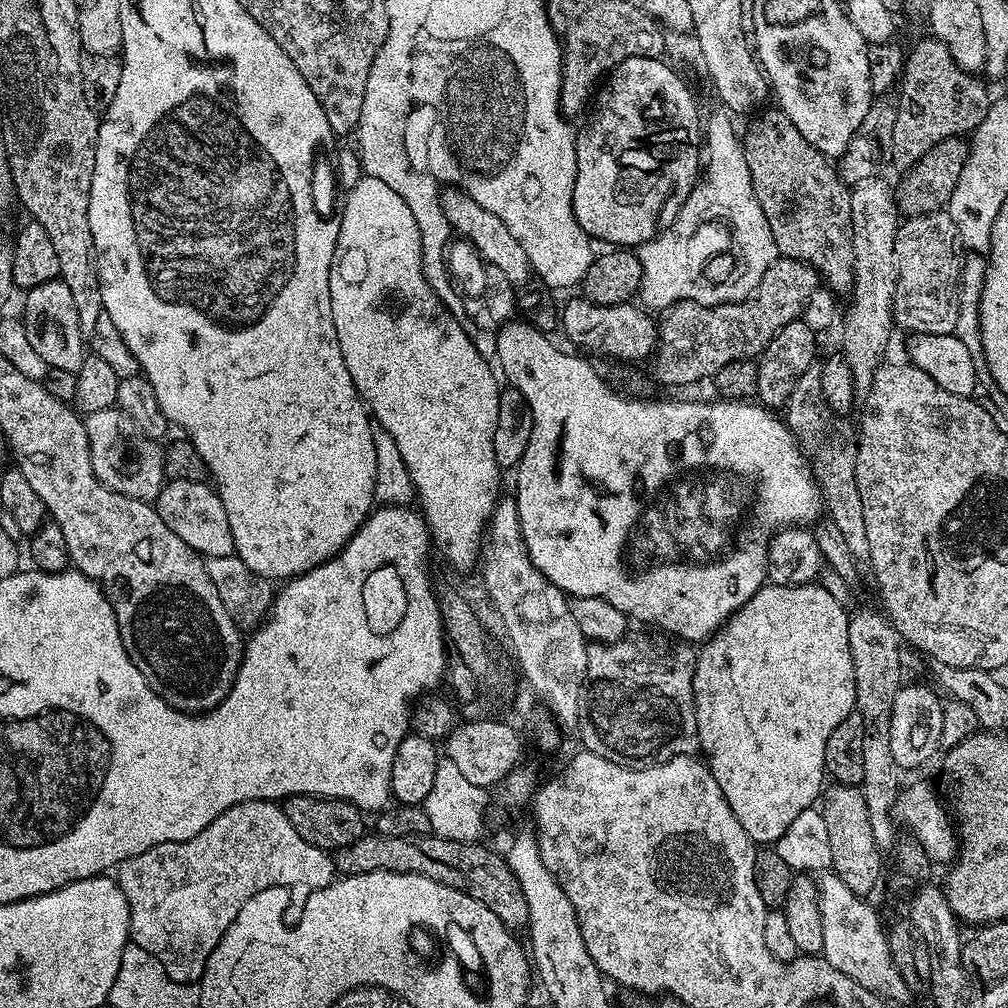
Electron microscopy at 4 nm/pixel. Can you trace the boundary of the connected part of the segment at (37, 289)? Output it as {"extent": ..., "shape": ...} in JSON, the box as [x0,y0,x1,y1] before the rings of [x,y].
{"extent":[22,279,86,371],"shape":[[[54,279],[50,282],[42,282],[42,286],[34,286],[23,293],[24,313],[22,319],[26,326],[26,338],[34,345],[34,351],[41,356],[42,362],[46,362],[49,368],[58,370],[76,371],[82,366],[86,355],[86,337],[82,334],[78,322],[78,310],[74,306],[74,298],[70,294],[70,286],[62,279]]]}

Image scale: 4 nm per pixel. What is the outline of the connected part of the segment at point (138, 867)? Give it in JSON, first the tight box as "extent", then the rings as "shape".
{"extent":[118,800,334,985],"shape":[[[243,800],[230,806],[202,834],[182,842],[166,842],[125,860],[119,865],[118,883],[126,894],[130,906],[130,940],[142,946],[158,962],[164,965],[166,974],[179,984],[195,985],[208,969],[214,946],[226,934],[226,930],[238,918],[238,910],[258,894],[258,890],[271,888],[324,888],[334,879],[334,860],[318,846],[310,846],[286,818],[283,807],[271,800]]]}

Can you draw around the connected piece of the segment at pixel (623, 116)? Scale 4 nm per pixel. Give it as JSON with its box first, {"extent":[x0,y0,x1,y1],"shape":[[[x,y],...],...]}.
{"extent":[572,56,702,250],"shape":[[[635,56],[626,58],[617,68],[607,73],[606,79],[599,85],[594,96],[594,107],[591,109],[592,121],[588,128],[579,129],[576,132],[576,161],[578,170],[574,178],[574,198],[572,199],[572,209],[574,218],[578,226],[593,241],[605,240],[605,245],[619,246],[624,250],[632,250],[637,246],[645,244],[647,240],[652,240],[660,235],[663,229],[669,228],[678,214],[678,210],[686,202],[690,190],[696,184],[698,173],[702,168],[702,112],[696,109],[696,100],[692,97],[690,89],[684,85],[684,80],[671,68],[671,63],[663,64],[663,59],[655,56]]]}

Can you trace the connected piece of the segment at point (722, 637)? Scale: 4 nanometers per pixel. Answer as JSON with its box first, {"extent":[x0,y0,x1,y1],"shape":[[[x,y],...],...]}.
{"extent":[692,582,856,845],"shape":[[[768,582],[756,591],[754,598],[750,598],[750,602],[742,605],[714,635],[708,637],[706,643],[699,649],[692,679],[696,707],[696,733],[700,739],[699,751],[708,769],[714,774],[714,782],[722,786],[722,794],[730,810],[734,810],[734,818],[742,822],[742,830],[746,830],[748,837],[757,845],[775,845],[776,840],[782,838],[782,834],[786,834],[786,826],[790,826],[790,822],[794,822],[794,818],[798,818],[802,810],[813,807],[821,799],[822,785],[825,783],[823,780],[826,780],[824,771],[826,738],[830,738],[834,726],[838,726],[838,722],[842,722],[842,718],[846,718],[856,706],[856,679],[854,678],[854,662],[850,658],[848,618],[849,613],[837,603],[834,594],[830,594],[830,590],[826,590],[819,582],[791,586]]]}

